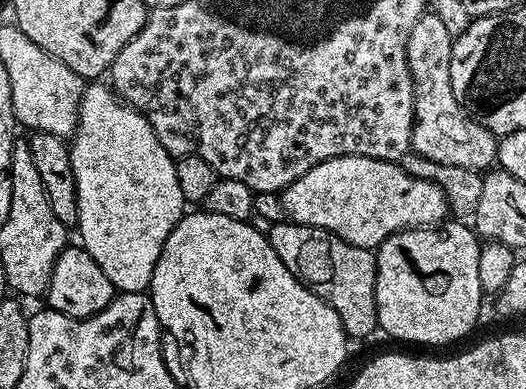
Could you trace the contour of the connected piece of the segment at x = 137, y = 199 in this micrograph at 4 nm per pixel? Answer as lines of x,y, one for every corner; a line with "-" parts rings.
96,80
85,85
84,92
80,95
80,111
74,137
70,142
78,204
77,223
173,222
175,226
178,225
186,213
186,203
182,188
178,188
176,162
152,131
148,119
135,106
121,100
111,85
103,86
102,83
103,81

